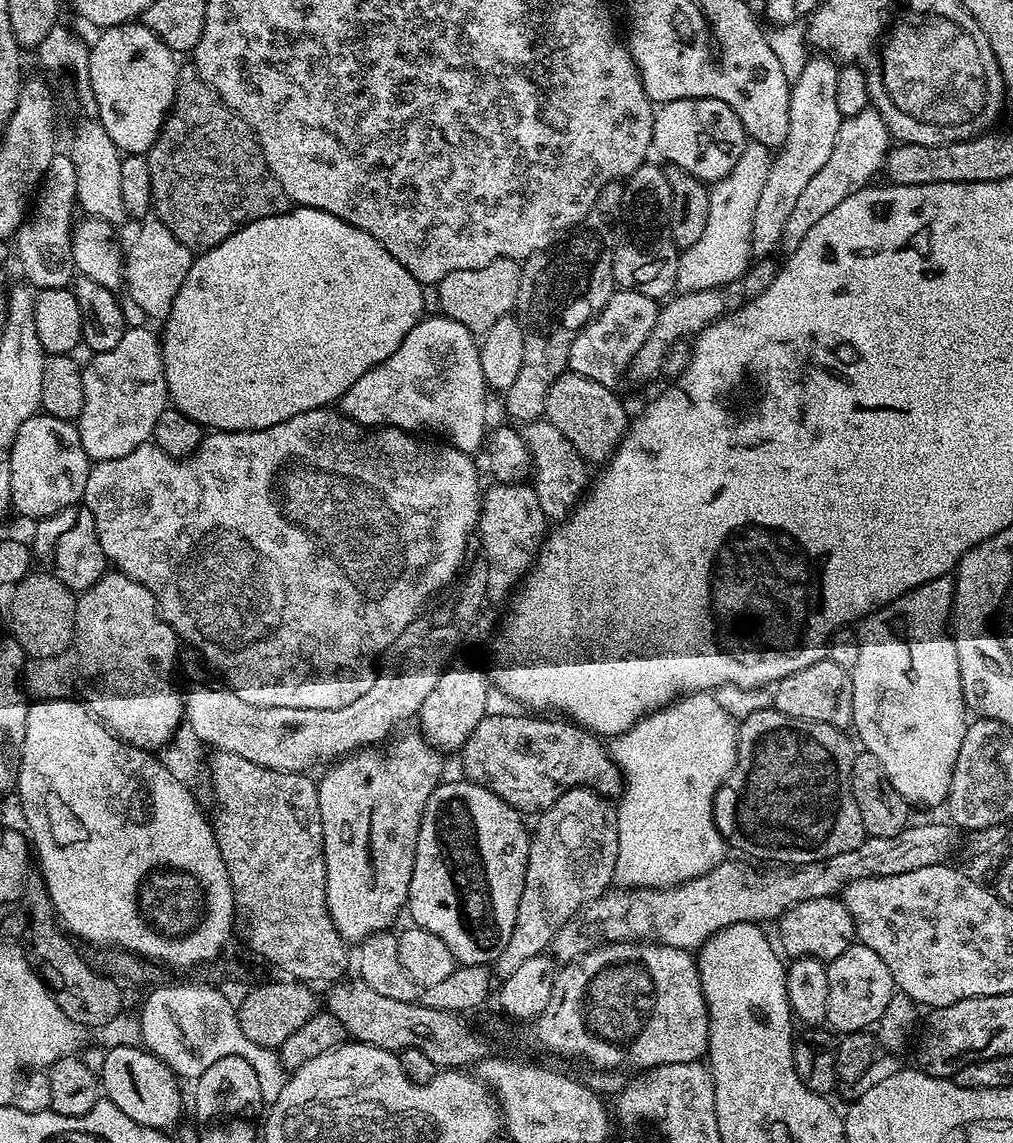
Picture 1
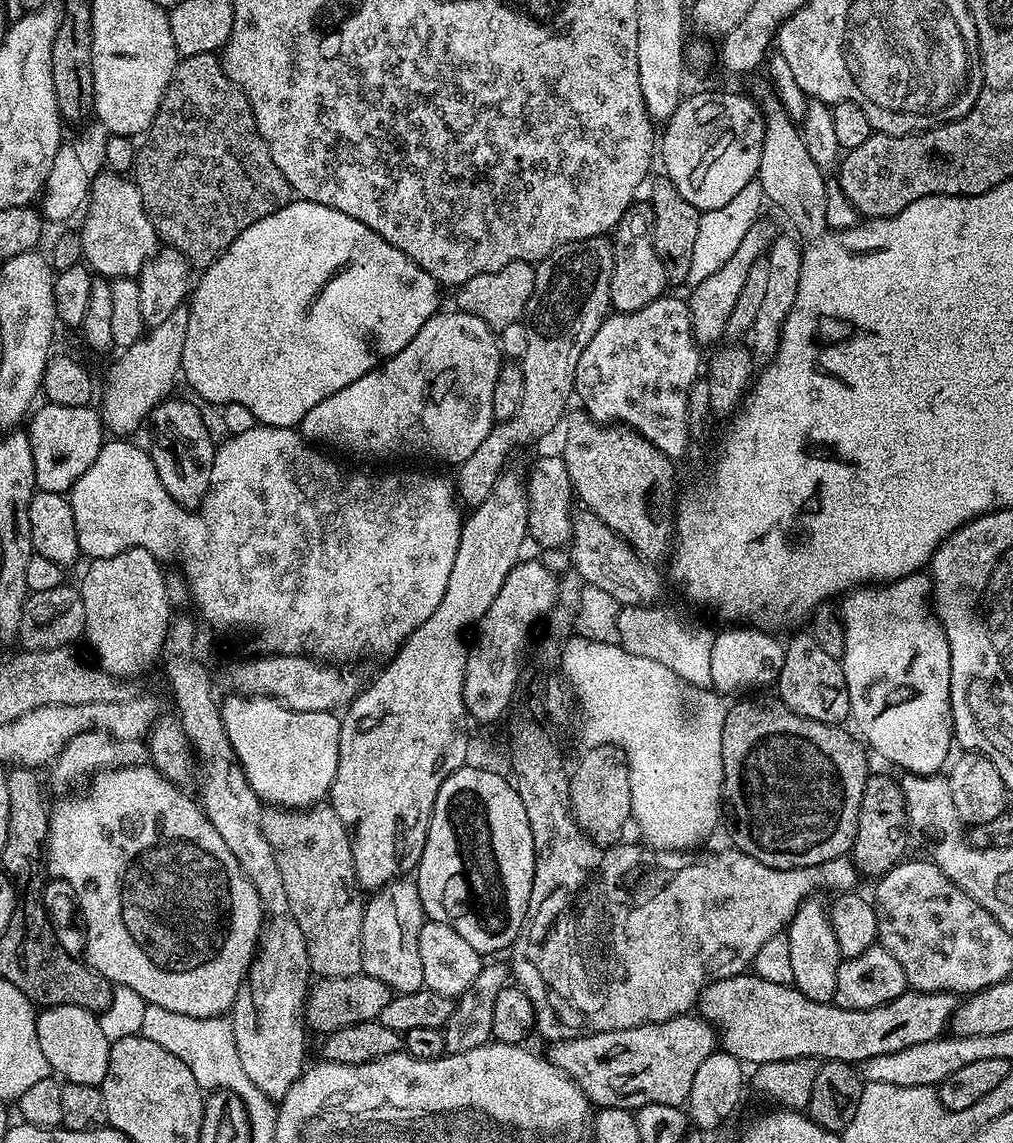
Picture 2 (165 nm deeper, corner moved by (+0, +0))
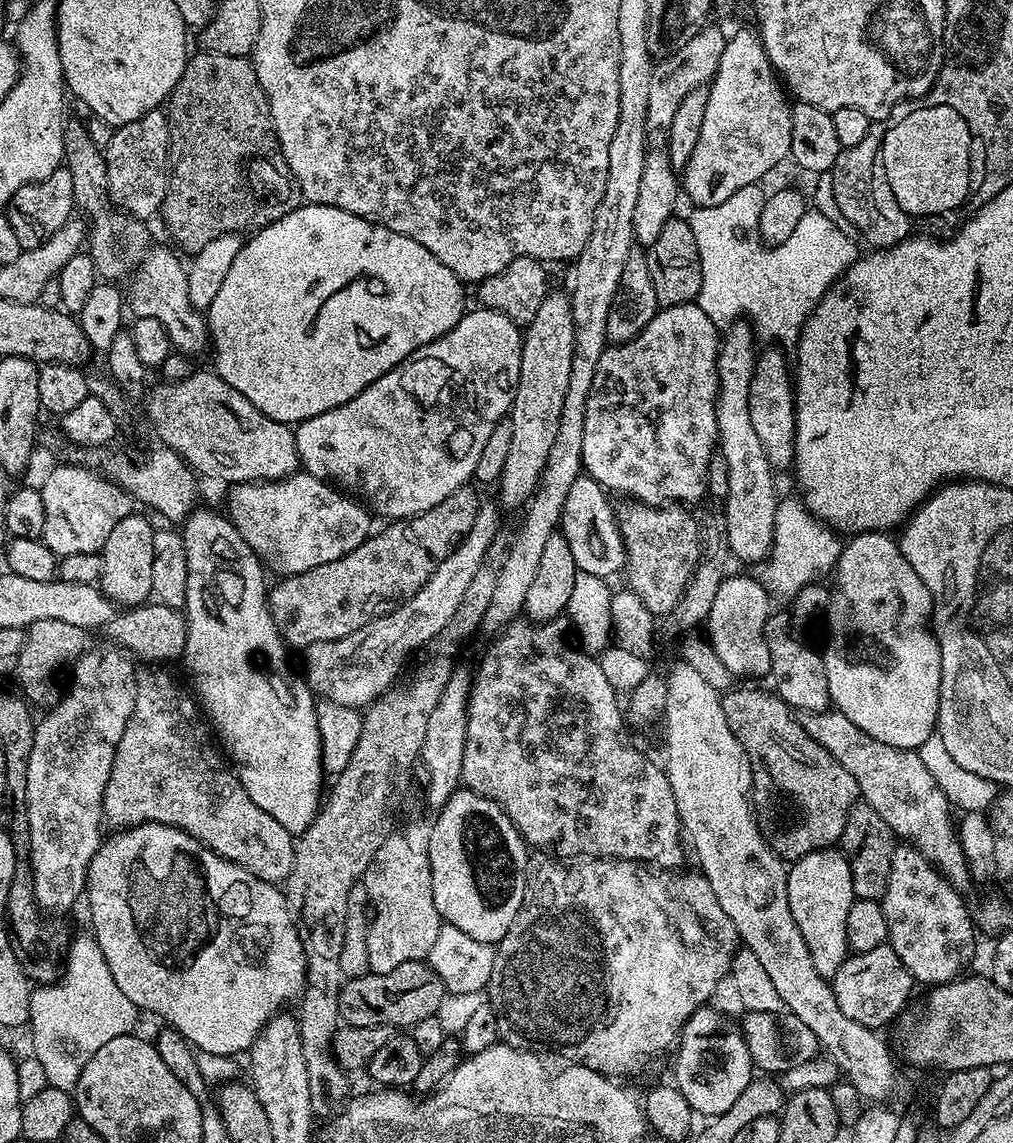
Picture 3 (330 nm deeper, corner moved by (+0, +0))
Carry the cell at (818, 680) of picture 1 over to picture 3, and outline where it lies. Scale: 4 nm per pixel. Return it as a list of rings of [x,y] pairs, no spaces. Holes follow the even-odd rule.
[[[773,611],[765,626],[765,640],[770,650],[770,662],[772,669],[770,673],[771,687],[775,695],[779,696],[789,709],[797,710],[799,713],[825,712],[830,708],[832,699],[826,682],[826,666],[823,655],[816,652],[808,644],[799,640],[797,629],[792,623],[791,611]]]

